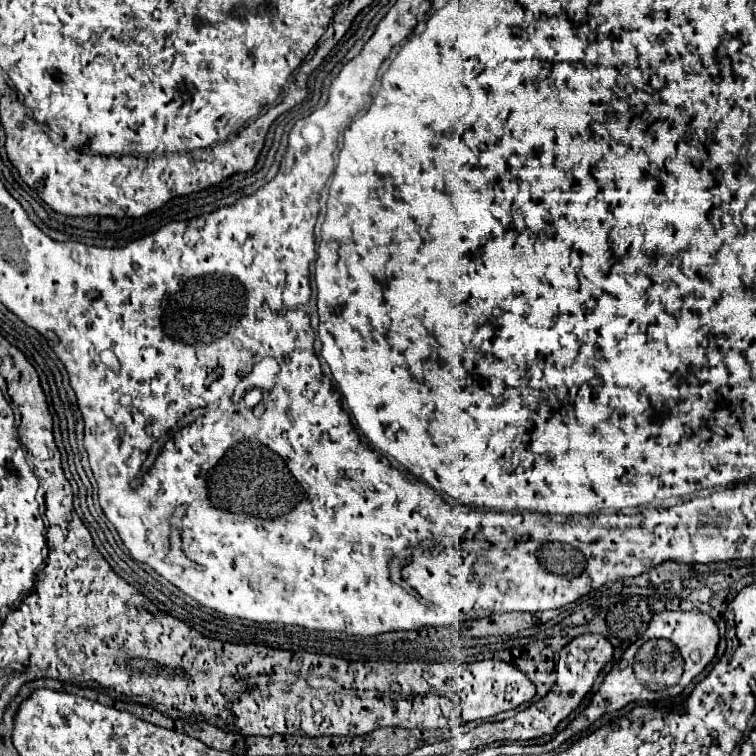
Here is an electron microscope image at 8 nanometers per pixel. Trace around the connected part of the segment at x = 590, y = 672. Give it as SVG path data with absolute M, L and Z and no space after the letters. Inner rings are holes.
M581 634L581 636L573 638L561 650L561 658L555 666L557 680L555 680L553 688L547 692L547 696L543 696L539 702L533 702L529 708L521 710L519 714L515 714L509 720L483 724L481 734L479 734L479 730L473 732L471 748L481 748L481 746L487 746L493 742L527 742L527 740L535 740L535 738L553 734L557 724L561 720L565 720L581 704L585 694L591 690L595 678L599 676L599 672L611 658L613 658L613 644L607 638L603 638L601 634Z

